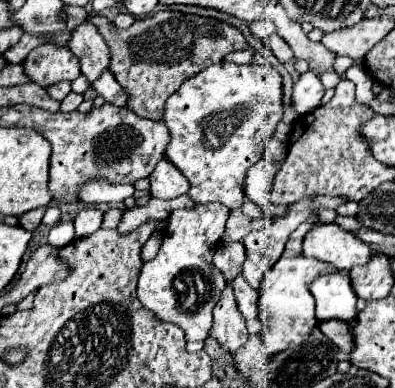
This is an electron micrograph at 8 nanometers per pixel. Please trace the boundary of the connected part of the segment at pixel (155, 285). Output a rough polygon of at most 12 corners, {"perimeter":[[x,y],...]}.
{"perimeter":[[230,209],[170,213],[138,299],[204,341],[226,285],[212,265]]}

